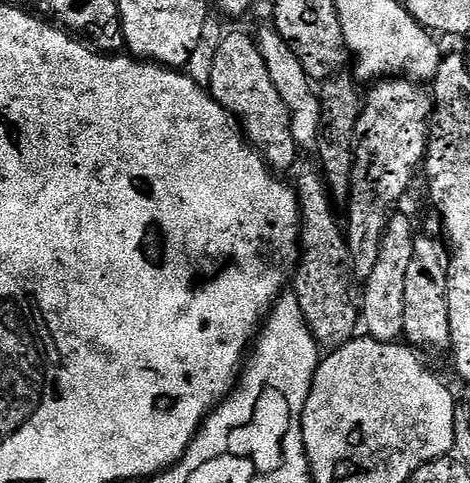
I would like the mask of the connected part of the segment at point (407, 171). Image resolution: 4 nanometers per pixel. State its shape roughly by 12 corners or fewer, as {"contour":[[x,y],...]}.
{"contour":[[378,80],[357,121],[347,238],[373,272],[422,168],[424,84]]}

